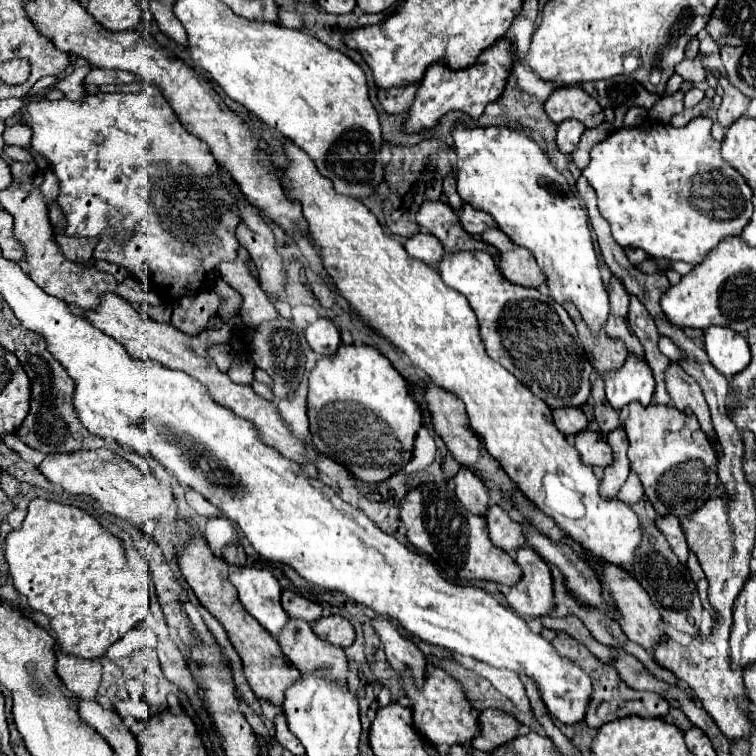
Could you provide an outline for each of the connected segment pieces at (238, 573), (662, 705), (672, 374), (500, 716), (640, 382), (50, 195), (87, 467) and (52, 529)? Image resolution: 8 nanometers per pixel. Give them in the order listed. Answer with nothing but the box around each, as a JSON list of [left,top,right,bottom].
[[229,568,289,636],[551,632,669,728],[665,362,713,434],[471,708,519,752],[605,356,655,410],[41,170,59,204],[39,448,177,526],[5,498,153,660]]

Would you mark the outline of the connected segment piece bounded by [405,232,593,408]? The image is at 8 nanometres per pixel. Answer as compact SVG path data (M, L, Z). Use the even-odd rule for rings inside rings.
M419 232L409 238L405 242L405 250L409 256L429 266L441 262L439 272L443 282L461 292L477 314L487 354L509 370L519 382L529 386L529 390L547 402L549 408L583 408L587 404L587 398L591 396L593 366L585 356L583 346L579 354L575 324L559 302L545 292L515 286L505 280L487 252L445 254L443 244L429 232Z

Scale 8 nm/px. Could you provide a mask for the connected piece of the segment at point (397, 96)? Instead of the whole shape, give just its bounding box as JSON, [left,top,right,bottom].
[379,84,419,114]

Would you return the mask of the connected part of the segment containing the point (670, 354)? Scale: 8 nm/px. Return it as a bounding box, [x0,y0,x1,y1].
[659,334,685,360]

